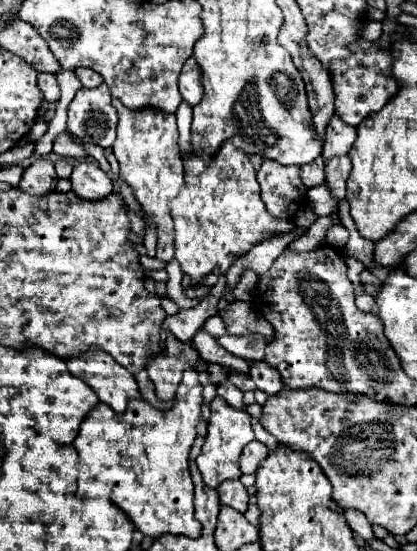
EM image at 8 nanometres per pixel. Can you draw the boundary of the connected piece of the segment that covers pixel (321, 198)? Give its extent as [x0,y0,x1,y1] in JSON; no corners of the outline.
[307,185,335,217]

